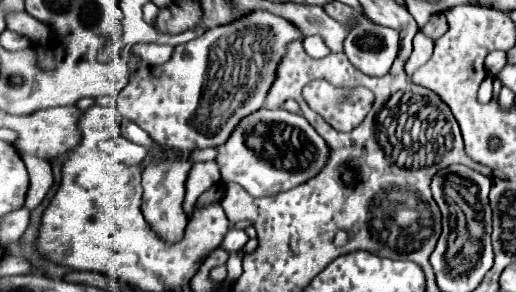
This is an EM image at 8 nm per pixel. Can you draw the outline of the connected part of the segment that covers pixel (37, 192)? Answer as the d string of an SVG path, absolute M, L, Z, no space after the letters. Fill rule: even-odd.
M30 155L24 156L23 160L28 168L28 174L30 174L30 188L28 188L24 206L28 210L34 210L44 200L50 186L54 184L54 176L52 176L52 168L50 168L48 160Z

